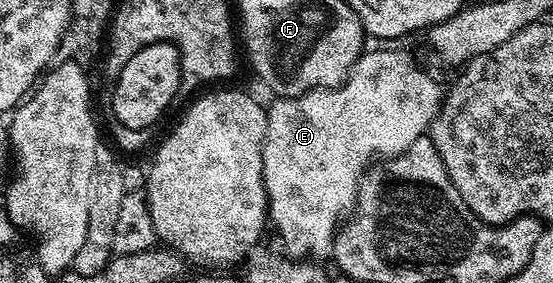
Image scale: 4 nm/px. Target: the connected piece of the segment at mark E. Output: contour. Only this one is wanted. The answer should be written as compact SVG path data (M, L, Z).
M378 46L375 52L363 51L358 61L352 66L352 70L346 76L343 84L334 88L314 88L299 96L283 96L275 99L274 105L266 108L266 133L262 143L262 177L266 187L266 199L268 201L268 220L276 231L282 232L281 251L291 258L322 258L329 257L334 250L334 238L338 235L340 225L353 213L355 204L358 203L358 183L371 164L379 158L398 156L412 142L423 139L427 135L430 123L434 115L442 106L444 88L441 88L412 57L406 52L397 52L394 46Z

